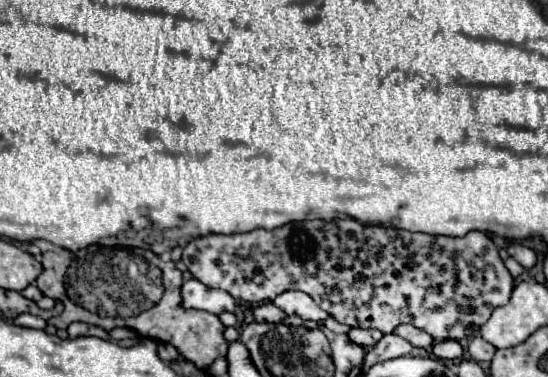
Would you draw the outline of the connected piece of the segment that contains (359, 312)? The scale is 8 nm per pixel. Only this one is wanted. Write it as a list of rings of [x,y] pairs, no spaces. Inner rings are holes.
[[[303,220],[277,230],[251,230],[243,234],[209,234],[191,240],[183,248],[183,262],[189,272],[209,288],[229,292],[235,300],[265,302],[287,290],[311,294],[323,310],[353,328],[377,328],[391,334],[399,324],[413,324],[427,330],[437,342],[463,340],[487,322],[497,306],[509,302],[513,278],[505,268],[497,246],[485,232],[469,232],[463,238],[413,234],[407,230],[365,226],[355,220]]]

